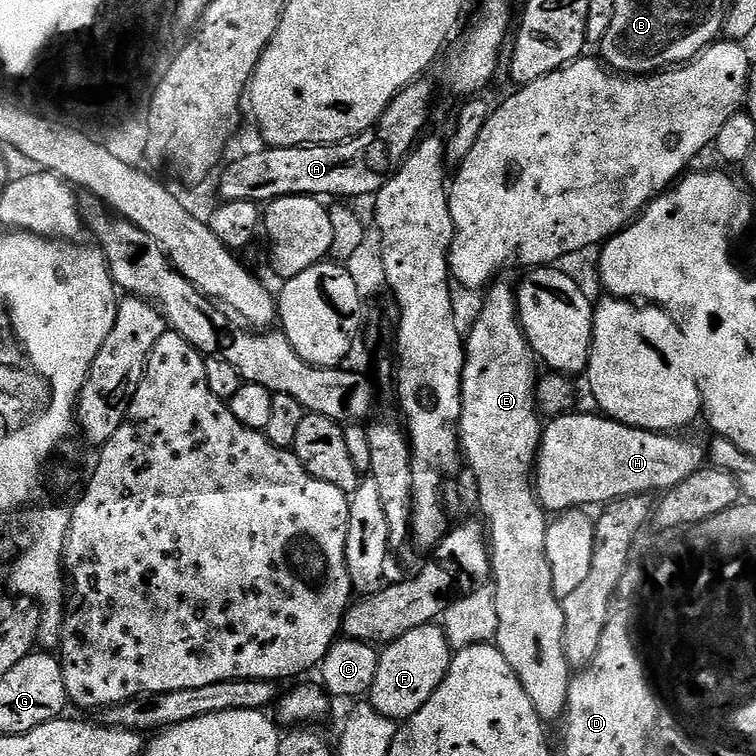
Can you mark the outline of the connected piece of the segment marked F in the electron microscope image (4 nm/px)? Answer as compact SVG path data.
M439 623L418 626L402 634L380 652L378 674L374 674L370 693L370 703L374 710L395 722L403 722L418 714L430 694L438 690L442 678L446 678L453 655L454 649L448 644Z

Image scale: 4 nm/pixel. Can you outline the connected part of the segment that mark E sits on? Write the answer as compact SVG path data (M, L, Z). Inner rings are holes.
M496 282L487 289L488 297L484 300L484 305L480 308L480 313L476 316L476 321L472 324L472 329L466 332L466 347L464 350L464 373L462 374L462 418L460 419L460 446L463 459L466 464L472 467L472 476L476 479L476 492L480 495L480 512L483 523L486 525L486 535L492 553L492 575L491 583L494 585L496 606L497 606L497 632L494 639L496 649L510 662L510 670L522 682L522 690L530 698L534 710L540 716L541 721L548 720L559 721L565 710L568 708L568 687L570 685L570 669L566 650L564 649L564 606L562 600L555 596L552 589L551 572L548 565L546 554L546 536L547 528L550 523L544 508L537 500L534 491L534 465L536 463L536 454L540 450L540 437L542 435L542 413L538 407L536 390L538 387L538 375L536 376L536 364L538 357L532 348L528 345L528 340L524 337L524 331L520 325L520 317L516 315L516 293L513 285L500 284Z

